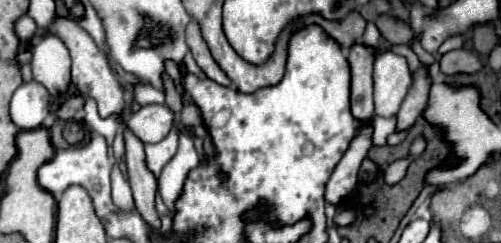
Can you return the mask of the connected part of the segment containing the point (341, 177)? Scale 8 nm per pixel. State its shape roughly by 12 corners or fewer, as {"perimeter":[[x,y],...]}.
{"perimeter":[[373,123],[355,137],[335,167],[325,201],[341,205],[357,187],[361,161],[373,147]]}

